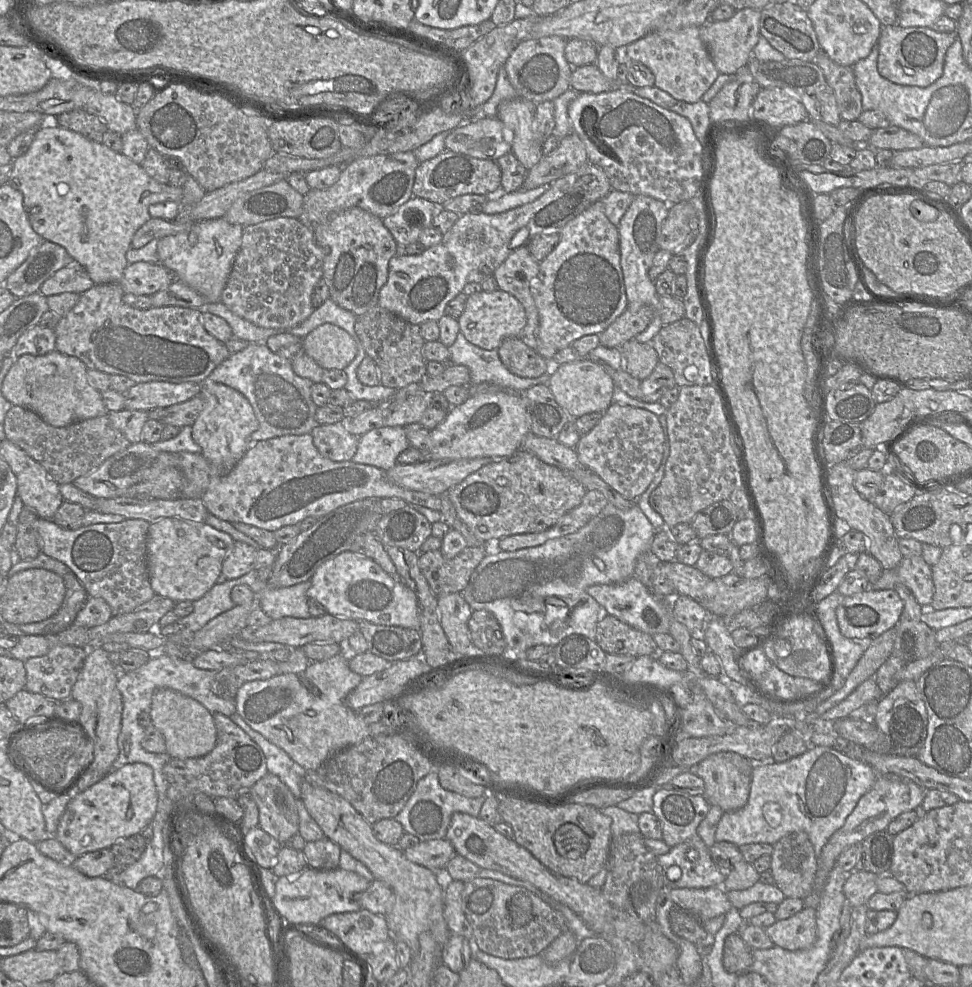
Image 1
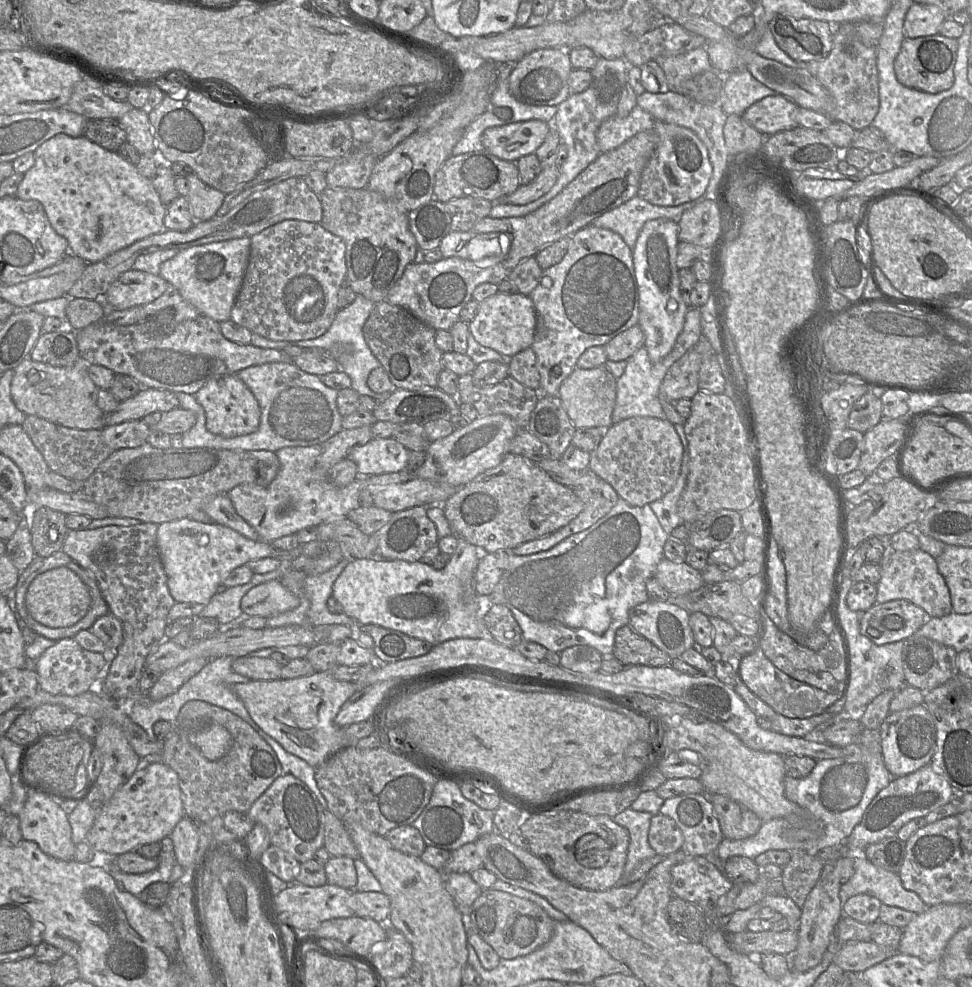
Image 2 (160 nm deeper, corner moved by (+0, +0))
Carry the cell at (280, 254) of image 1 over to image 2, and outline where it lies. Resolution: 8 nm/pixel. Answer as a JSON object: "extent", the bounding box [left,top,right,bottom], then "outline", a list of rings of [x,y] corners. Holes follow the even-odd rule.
{"extent":[230,220,346,341],"outline":[[[284,220],[250,239],[249,262],[231,309],[230,320],[272,341],[301,341],[323,335],[339,311],[338,291],[346,283],[344,240],[327,231],[320,223],[300,220]]]}

